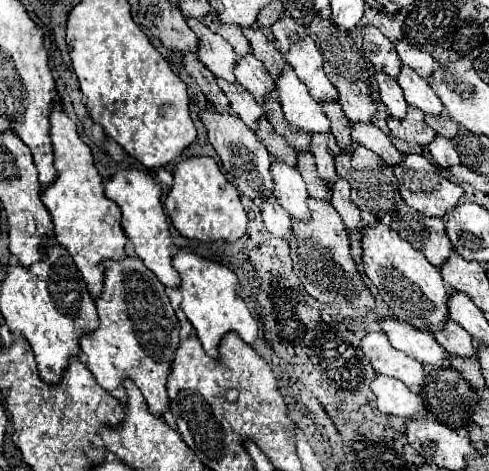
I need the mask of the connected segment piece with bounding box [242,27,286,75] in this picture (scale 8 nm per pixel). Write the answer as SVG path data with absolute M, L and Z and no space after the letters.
M244 27L244 37L250 41L252 53L256 55L256 59L260 59L264 63L264 67L268 69L270 75L280 73L280 69L284 69L284 59L282 53L262 35L260 29L252 29L252 27Z

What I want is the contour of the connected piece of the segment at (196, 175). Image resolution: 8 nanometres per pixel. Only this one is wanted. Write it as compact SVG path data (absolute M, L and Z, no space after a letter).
M192 157L180 161L174 169L174 185L166 199L166 209L180 235L198 241L238 241L246 233L246 211L238 191L222 175L212 157Z

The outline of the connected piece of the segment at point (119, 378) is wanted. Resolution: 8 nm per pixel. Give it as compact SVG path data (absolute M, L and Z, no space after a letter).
M124 257L120 261L106 261L104 291L96 299L96 309L100 317L100 327L92 335L80 341L80 349L86 355L86 365L112 397L116 397L126 407L124 381L130 379L144 395L148 409L154 417L164 417L170 407L170 397L166 393L166 379L172 369L178 339L178 319L164 291L164 285L156 281L154 273L138 259Z

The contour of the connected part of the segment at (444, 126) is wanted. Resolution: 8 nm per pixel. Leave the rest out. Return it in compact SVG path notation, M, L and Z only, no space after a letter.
M440 113L438 117L426 115L426 123L428 123L432 129L436 129L436 133L440 133L440 135L444 135L444 137L448 137L448 139L454 139L454 135L456 135L456 131L458 131L458 123L452 121L452 119L448 117L448 113Z

